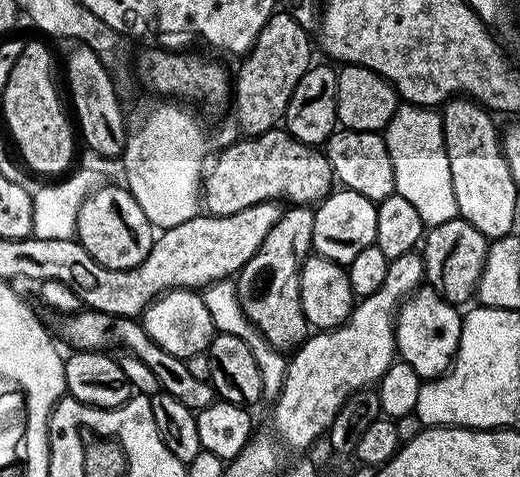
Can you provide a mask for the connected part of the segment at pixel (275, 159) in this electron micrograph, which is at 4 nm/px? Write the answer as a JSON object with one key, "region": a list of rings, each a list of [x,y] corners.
{"region":[[[273,129],[251,137],[241,137],[219,152],[216,164],[207,168],[202,179],[202,207],[210,215],[233,215],[250,205],[283,201],[288,205],[316,205],[334,187],[332,166],[323,150],[298,141],[287,129]]]}

